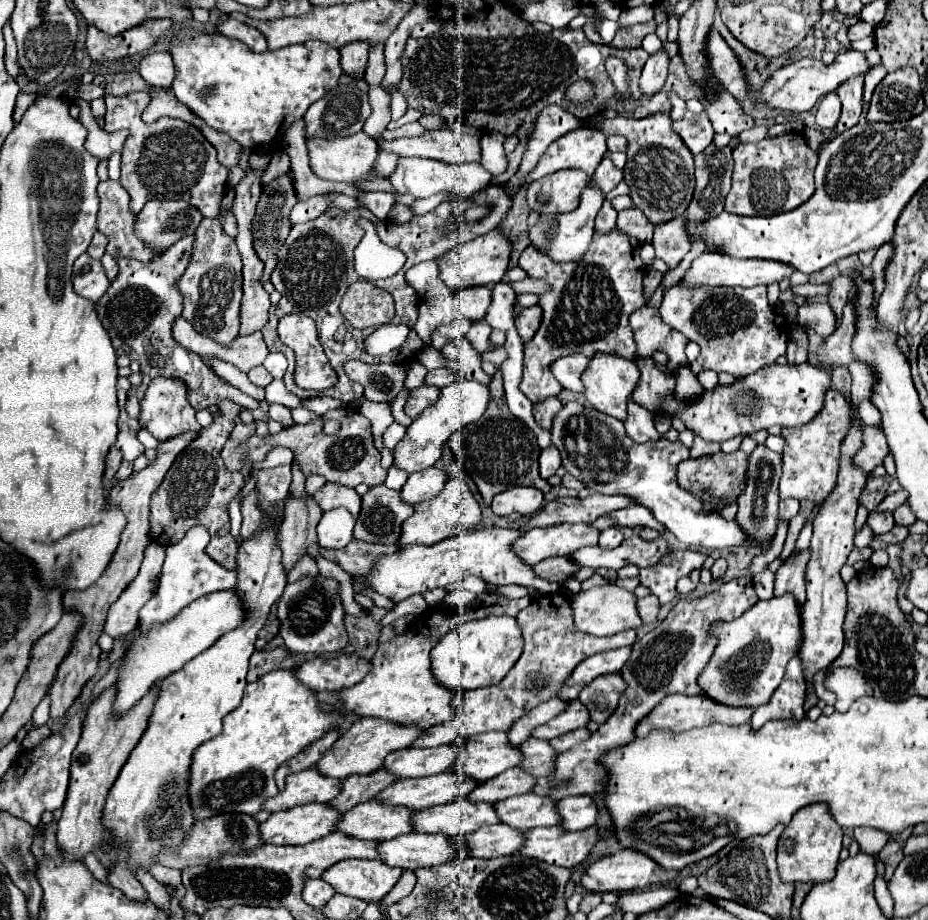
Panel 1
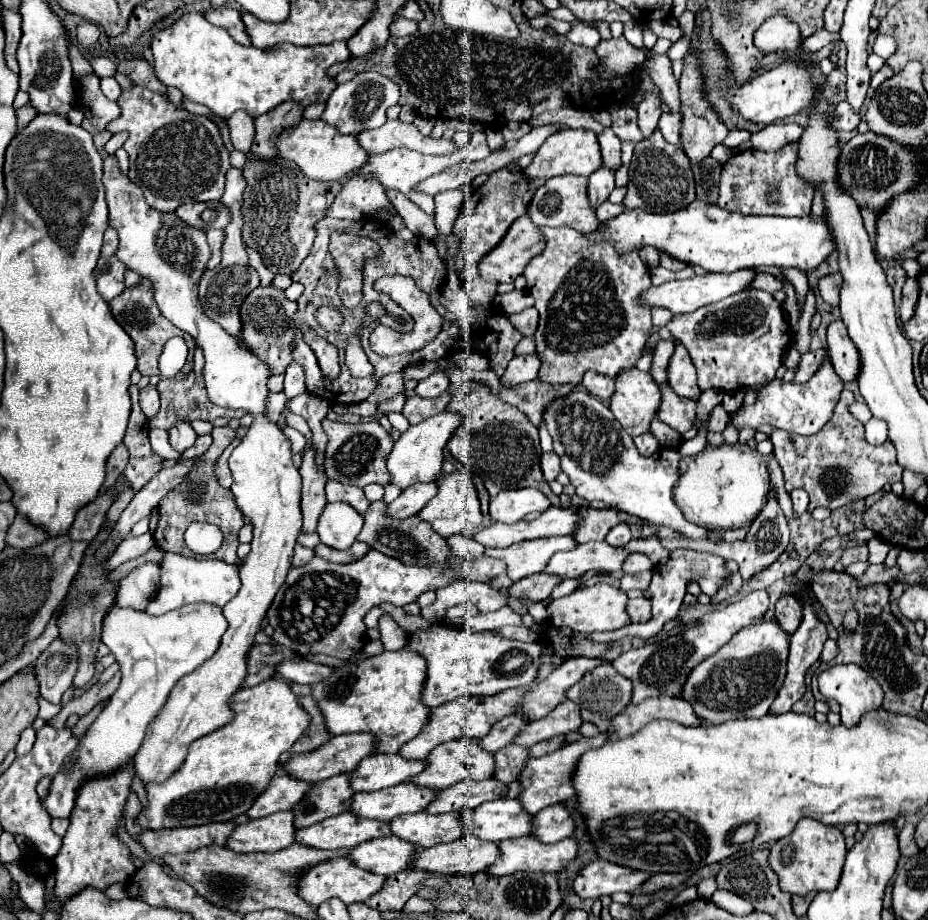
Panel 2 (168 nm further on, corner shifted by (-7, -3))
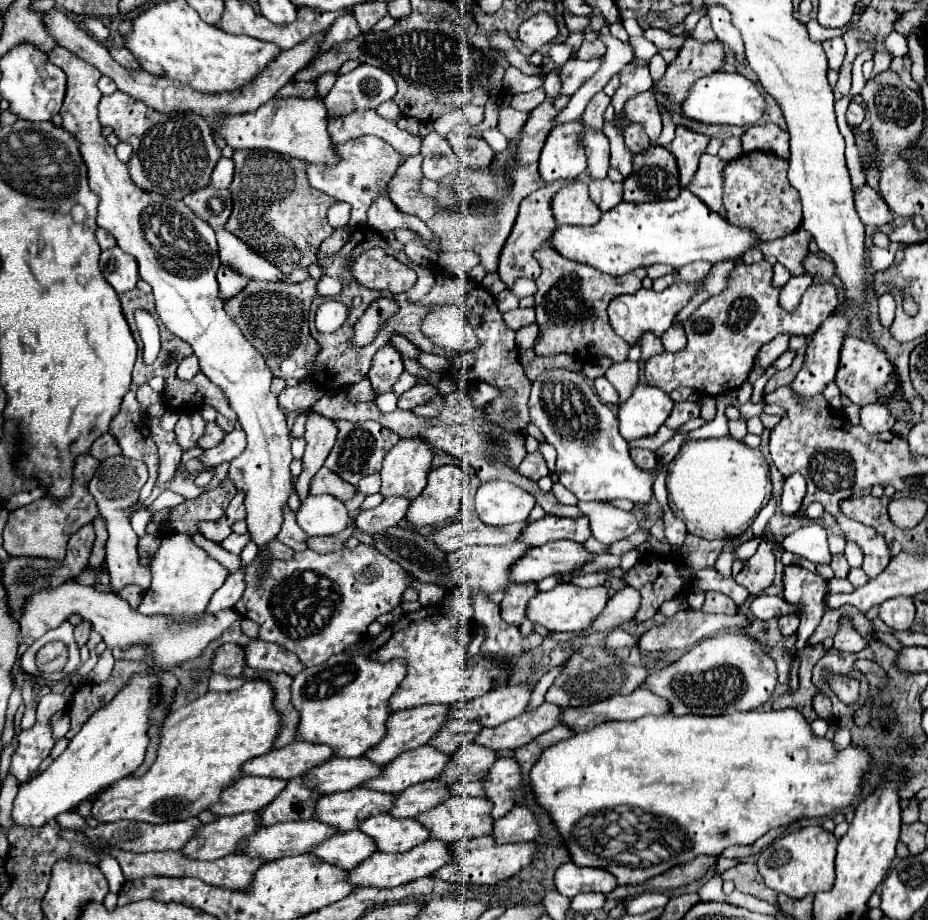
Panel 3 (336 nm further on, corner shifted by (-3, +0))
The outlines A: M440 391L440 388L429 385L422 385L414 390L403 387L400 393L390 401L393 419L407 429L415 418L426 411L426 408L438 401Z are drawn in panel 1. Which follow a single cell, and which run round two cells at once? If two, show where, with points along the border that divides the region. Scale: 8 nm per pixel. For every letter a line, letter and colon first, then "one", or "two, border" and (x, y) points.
A: two, border (411, 390), (404, 404), (404, 412), (412, 420)

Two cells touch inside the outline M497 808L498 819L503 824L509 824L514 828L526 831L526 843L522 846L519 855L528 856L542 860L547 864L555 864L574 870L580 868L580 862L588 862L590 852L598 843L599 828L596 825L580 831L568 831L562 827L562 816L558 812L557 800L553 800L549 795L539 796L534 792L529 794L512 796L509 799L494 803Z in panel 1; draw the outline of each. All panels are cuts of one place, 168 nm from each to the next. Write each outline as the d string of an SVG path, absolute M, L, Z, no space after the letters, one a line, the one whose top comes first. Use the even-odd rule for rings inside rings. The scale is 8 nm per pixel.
M534 792L512 796L494 803L498 819L503 824L529 831L532 828L562 825L562 816L558 812L557 800L549 795L539 796Z
M562 825L532 828L526 831L526 843L519 855L574 870L580 868L580 862L588 862L598 839L596 825L580 831L565 830Z

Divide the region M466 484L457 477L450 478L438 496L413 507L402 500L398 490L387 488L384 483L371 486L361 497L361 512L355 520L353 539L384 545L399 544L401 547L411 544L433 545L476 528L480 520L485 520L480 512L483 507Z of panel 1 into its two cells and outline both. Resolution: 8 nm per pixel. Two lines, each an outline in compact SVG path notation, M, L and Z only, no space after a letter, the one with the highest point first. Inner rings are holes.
M450 478L446 481L444 490L434 499L425 500L413 506L414 513L403 522L399 536L399 546L405 547L411 544L433 545L439 541L447 540L450 536L458 536L470 528L476 528L478 522L485 520L482 515L483 507L478 504L466 482L458 478Z
M384 483L371 486L361 497L361 512L355 520L353 539L384 545L399 544L403 522L414 513L400 492Z

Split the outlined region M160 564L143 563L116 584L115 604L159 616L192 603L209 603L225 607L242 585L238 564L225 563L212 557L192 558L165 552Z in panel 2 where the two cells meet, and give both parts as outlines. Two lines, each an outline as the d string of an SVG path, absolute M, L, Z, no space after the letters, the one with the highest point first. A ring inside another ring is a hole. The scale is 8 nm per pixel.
M165 552L162 560L160 587L145 608L148 615L163 615L192 603L209 603L223 608L240 591L242 583L238 564L225 563L212 557L185 557L172 552Z
M143 563L116 584L115 604L145 611L160 587L160 564Z

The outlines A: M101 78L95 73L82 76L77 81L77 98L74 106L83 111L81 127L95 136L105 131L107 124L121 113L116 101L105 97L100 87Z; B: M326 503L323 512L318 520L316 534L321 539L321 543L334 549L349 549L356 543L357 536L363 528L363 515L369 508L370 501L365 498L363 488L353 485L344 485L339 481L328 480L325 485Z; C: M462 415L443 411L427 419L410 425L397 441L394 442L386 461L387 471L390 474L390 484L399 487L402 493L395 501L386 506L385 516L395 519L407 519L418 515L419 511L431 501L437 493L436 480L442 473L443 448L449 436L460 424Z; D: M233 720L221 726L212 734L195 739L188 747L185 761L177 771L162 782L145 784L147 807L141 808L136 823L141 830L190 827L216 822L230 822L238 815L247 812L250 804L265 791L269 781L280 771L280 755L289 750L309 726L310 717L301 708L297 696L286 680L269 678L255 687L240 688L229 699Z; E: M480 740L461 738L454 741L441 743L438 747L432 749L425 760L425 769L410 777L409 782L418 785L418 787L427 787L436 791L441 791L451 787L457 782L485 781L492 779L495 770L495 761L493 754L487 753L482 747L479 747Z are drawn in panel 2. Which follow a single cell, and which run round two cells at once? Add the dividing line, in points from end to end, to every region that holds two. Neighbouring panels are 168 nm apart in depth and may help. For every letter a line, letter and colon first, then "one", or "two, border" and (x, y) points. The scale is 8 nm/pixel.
A: one
B: two, border (328, 502), (347, 502), (362, 516)
C: two, border (435, 481), (413, 483), (402, 490)
D: one
E: one

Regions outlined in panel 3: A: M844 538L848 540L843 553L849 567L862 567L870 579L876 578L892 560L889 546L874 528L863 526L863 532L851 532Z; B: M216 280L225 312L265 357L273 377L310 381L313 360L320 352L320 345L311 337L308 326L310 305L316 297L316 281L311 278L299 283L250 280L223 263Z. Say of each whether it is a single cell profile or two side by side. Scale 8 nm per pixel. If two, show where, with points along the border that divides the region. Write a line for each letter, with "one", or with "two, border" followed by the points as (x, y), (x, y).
A: two, border (848, 541), (852, 541), (862, 552), (862, 566)
B: two, border (250, 280), (236, 294), (224, 301)

